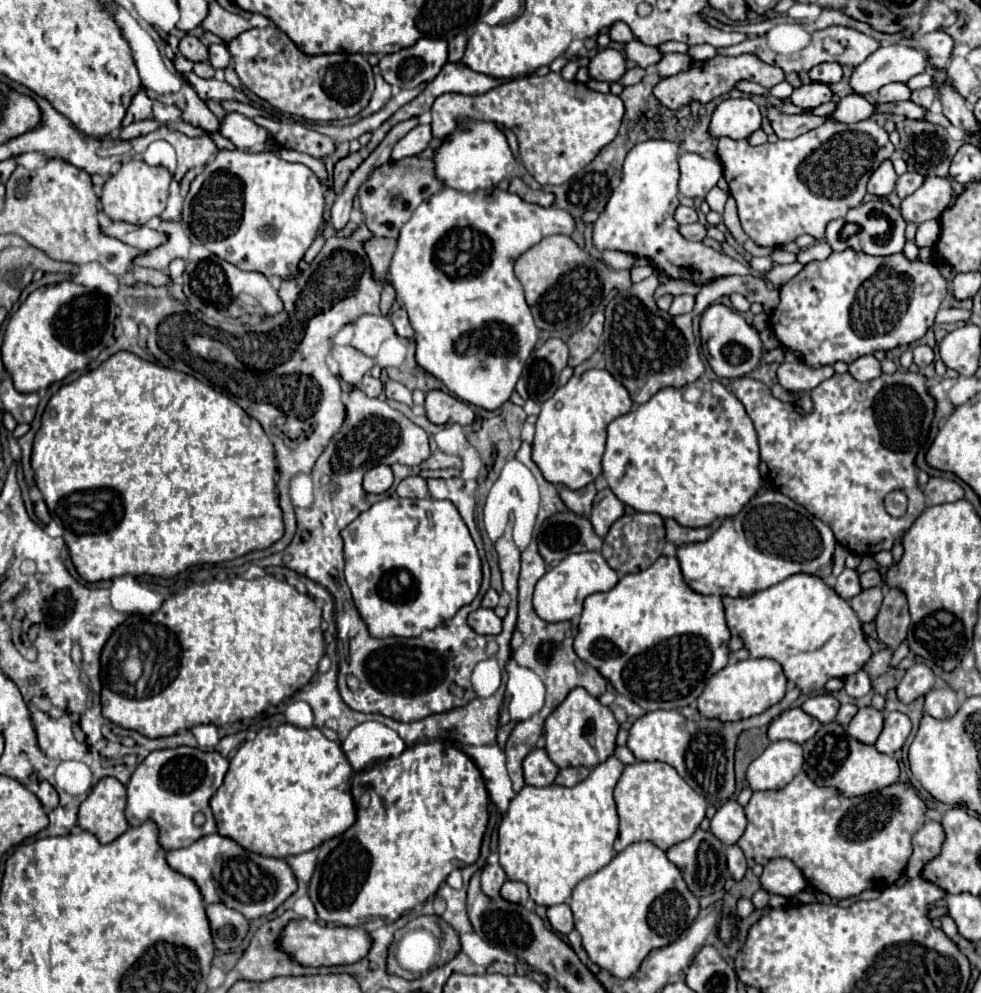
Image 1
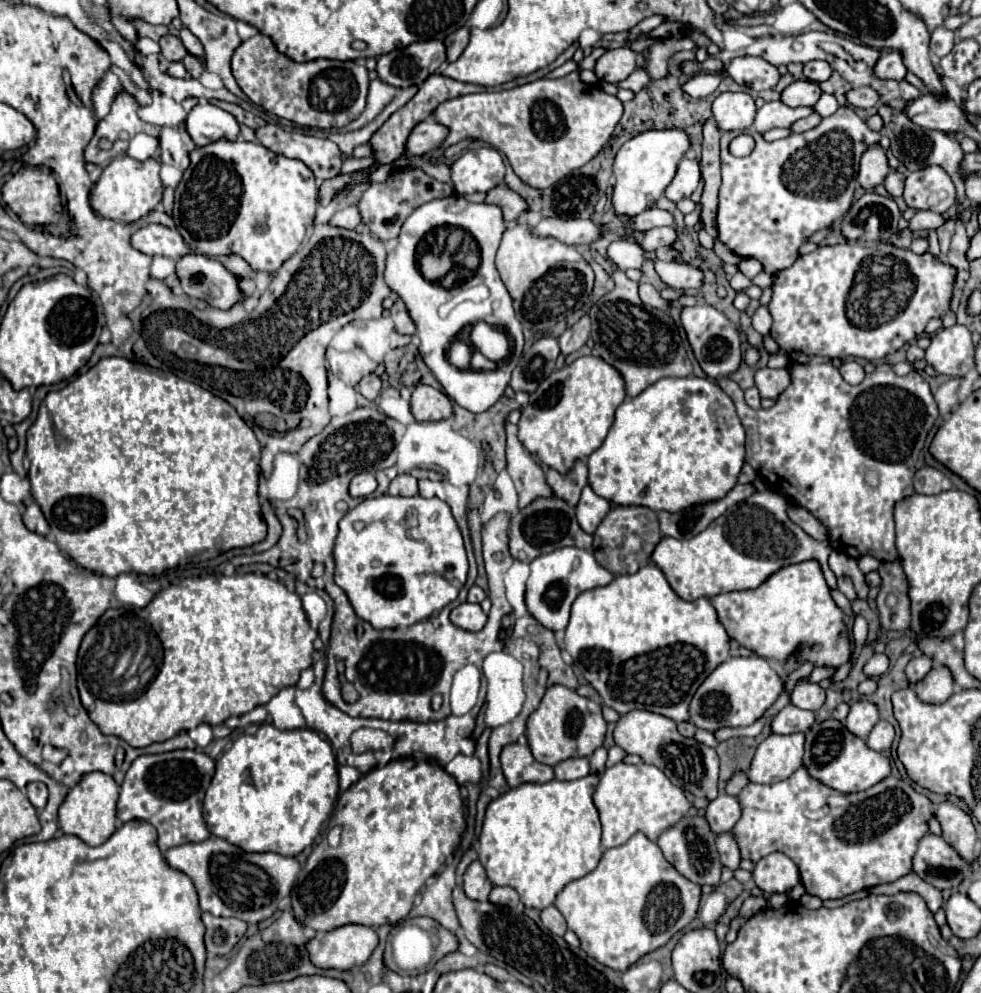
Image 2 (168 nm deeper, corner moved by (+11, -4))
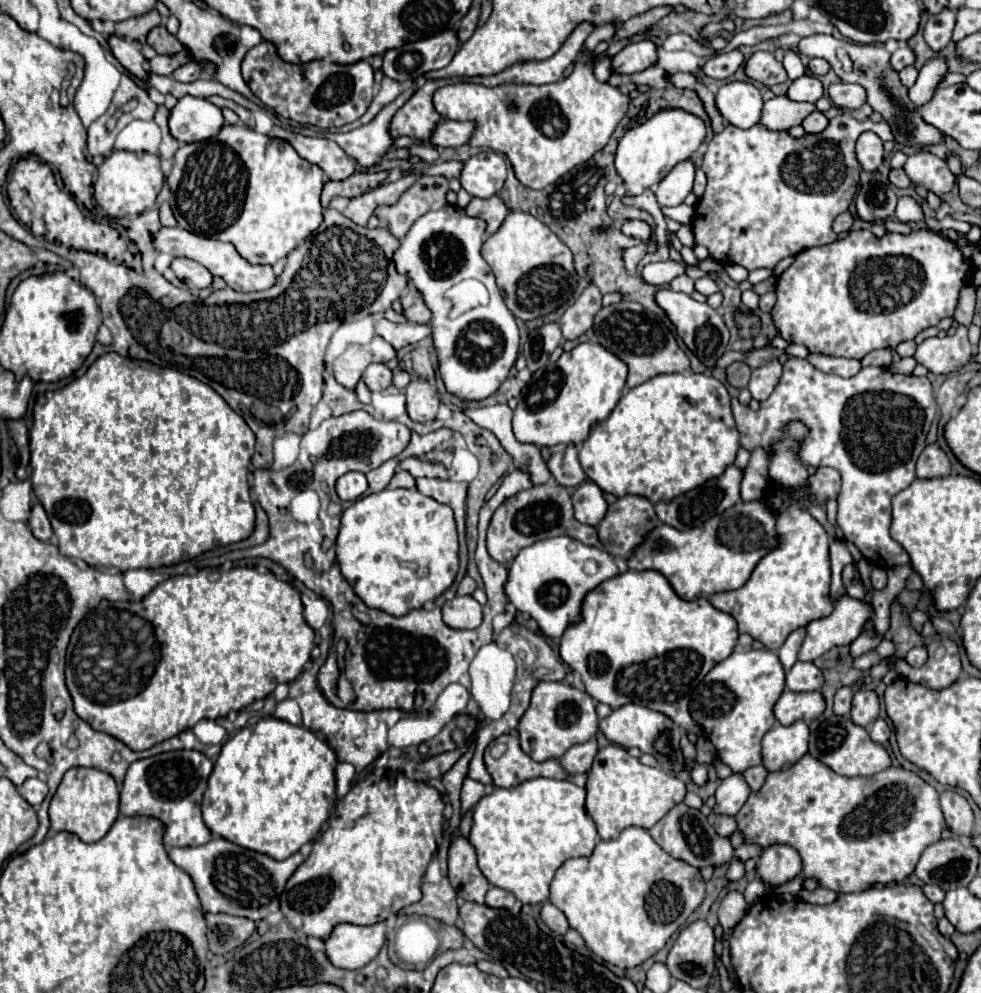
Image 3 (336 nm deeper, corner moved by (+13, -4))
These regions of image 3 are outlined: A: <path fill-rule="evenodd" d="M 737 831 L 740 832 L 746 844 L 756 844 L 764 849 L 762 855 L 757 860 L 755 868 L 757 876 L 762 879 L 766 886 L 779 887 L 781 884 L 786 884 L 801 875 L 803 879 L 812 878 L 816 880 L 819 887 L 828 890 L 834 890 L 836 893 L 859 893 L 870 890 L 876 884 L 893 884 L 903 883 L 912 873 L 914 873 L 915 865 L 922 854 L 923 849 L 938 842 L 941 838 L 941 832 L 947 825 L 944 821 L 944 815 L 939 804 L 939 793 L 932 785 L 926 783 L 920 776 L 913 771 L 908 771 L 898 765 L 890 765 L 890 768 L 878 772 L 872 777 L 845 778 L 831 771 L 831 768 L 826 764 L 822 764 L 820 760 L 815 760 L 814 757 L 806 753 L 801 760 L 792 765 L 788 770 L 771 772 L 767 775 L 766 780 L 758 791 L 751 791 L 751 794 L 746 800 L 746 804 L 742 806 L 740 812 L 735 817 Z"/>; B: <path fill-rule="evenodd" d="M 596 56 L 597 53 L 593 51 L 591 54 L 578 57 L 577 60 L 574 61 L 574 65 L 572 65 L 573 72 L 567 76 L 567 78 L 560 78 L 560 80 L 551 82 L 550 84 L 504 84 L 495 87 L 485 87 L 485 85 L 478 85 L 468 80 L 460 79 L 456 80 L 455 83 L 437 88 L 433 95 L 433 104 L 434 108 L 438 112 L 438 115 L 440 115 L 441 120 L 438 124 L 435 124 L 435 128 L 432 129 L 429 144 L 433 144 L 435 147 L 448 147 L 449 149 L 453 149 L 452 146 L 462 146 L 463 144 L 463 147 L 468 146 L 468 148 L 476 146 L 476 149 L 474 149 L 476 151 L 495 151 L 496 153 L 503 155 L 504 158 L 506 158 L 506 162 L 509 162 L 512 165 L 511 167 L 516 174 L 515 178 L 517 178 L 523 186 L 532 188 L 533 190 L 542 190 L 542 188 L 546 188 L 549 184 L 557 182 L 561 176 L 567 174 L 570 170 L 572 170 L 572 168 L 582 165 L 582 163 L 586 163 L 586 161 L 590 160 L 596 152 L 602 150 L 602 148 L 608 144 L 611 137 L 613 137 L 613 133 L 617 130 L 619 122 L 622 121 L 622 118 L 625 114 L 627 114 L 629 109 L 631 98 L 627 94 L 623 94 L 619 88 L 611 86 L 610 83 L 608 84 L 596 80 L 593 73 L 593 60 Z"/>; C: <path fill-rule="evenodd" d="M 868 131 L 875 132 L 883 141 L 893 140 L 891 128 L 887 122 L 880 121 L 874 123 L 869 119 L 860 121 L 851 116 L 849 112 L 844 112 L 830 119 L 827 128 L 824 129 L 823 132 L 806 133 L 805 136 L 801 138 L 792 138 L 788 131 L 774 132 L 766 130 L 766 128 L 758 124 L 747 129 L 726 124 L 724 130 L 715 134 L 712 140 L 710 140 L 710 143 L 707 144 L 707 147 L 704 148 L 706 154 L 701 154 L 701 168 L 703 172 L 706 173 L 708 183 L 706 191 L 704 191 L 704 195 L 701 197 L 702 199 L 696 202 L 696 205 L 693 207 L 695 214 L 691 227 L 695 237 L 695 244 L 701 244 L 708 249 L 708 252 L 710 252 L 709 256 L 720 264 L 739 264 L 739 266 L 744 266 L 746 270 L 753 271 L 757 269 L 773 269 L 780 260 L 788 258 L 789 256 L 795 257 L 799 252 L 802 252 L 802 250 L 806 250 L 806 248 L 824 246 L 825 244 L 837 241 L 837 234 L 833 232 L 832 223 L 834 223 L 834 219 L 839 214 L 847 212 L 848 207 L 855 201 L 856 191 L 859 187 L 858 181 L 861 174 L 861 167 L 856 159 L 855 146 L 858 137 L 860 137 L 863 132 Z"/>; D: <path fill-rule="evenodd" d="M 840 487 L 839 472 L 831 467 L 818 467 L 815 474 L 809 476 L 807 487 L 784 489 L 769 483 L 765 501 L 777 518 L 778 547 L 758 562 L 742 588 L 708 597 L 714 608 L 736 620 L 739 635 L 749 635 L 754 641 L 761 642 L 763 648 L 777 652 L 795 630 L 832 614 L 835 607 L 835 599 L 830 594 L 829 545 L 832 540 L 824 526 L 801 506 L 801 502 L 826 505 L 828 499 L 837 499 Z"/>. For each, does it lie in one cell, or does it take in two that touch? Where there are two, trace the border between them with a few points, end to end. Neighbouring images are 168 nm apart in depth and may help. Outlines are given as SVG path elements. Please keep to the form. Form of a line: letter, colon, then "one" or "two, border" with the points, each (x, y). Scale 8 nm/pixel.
A: two, border (764, 849), (773, 843), (789, 845), (800, 858), (801, 874)
B: two, border (441, 117), (458, 121), (469, 120), (474, 125), (466, 141), (467, 145)
C: one
D: one

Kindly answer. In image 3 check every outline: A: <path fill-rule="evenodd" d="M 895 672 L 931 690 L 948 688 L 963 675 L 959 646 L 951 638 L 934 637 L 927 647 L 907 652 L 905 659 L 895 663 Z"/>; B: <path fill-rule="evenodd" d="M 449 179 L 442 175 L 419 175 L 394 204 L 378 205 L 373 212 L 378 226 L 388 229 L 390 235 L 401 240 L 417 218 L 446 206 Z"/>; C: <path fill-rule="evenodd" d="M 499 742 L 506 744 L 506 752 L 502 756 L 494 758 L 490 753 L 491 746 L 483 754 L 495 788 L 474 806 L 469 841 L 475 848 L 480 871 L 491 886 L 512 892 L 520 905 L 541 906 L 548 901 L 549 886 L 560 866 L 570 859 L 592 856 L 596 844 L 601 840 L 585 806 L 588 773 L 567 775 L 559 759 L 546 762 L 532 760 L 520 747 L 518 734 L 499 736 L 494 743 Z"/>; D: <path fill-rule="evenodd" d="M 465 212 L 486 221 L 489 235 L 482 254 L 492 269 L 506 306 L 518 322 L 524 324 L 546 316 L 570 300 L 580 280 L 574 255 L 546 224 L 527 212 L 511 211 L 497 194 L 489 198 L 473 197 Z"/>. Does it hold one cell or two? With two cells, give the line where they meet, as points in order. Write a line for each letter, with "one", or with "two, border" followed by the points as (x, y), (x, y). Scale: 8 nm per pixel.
A: two, border (927, 647), (927, 660), (918, 667), (910, 665), (905, 659)
B: one
C: two, border (495, 787), (511, 787), (518, 785), (526, 779), (539, 776), (568, 779), (584, 787)
D: two, border (511, 211), (505, 216), (498, 229), (489, 235)

